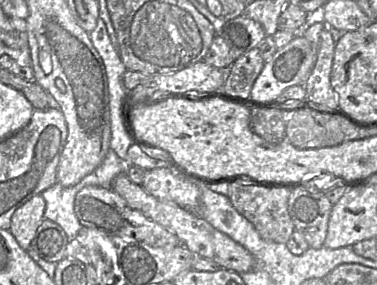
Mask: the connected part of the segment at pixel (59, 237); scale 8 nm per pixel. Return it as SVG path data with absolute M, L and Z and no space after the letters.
M44 218L28 250L34 250L48 262L57 263L66 257L65 250L68 241L66 233L57 223Z

